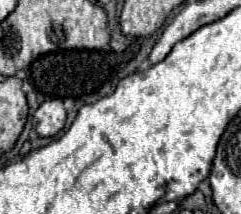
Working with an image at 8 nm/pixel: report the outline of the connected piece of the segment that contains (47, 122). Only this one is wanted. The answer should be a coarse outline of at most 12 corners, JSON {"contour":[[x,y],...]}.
{"contour":[[61,100],[43,102],[33,114],[39,136],[57,136],[65,126]]}

